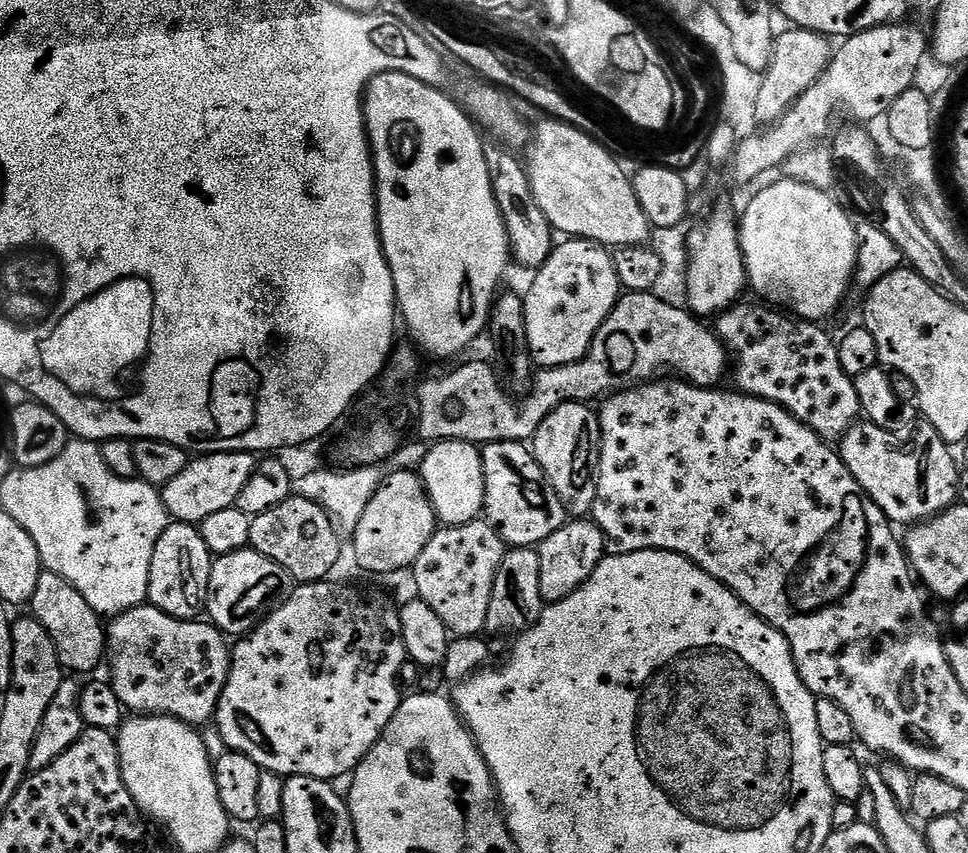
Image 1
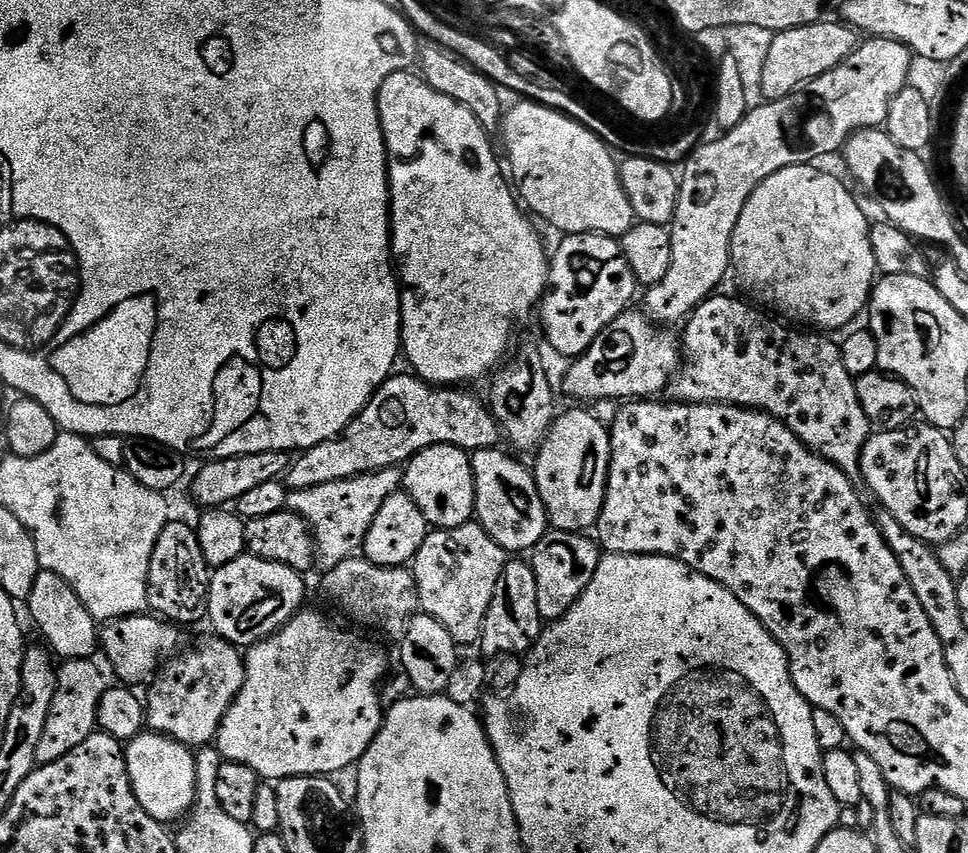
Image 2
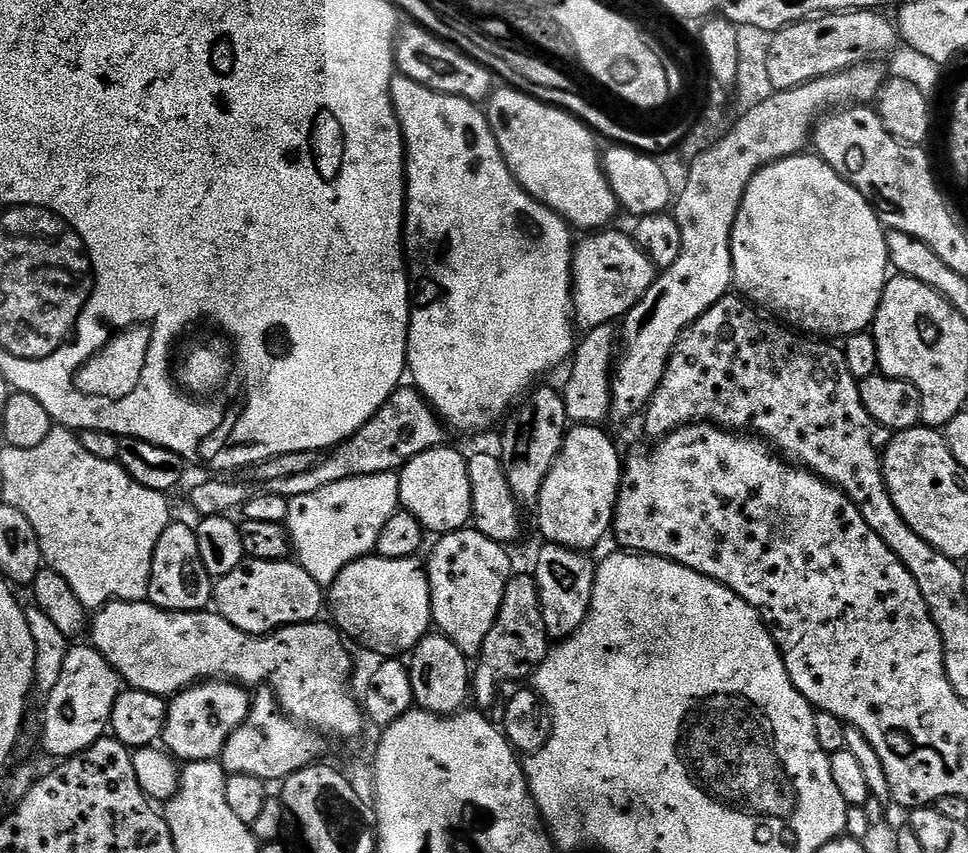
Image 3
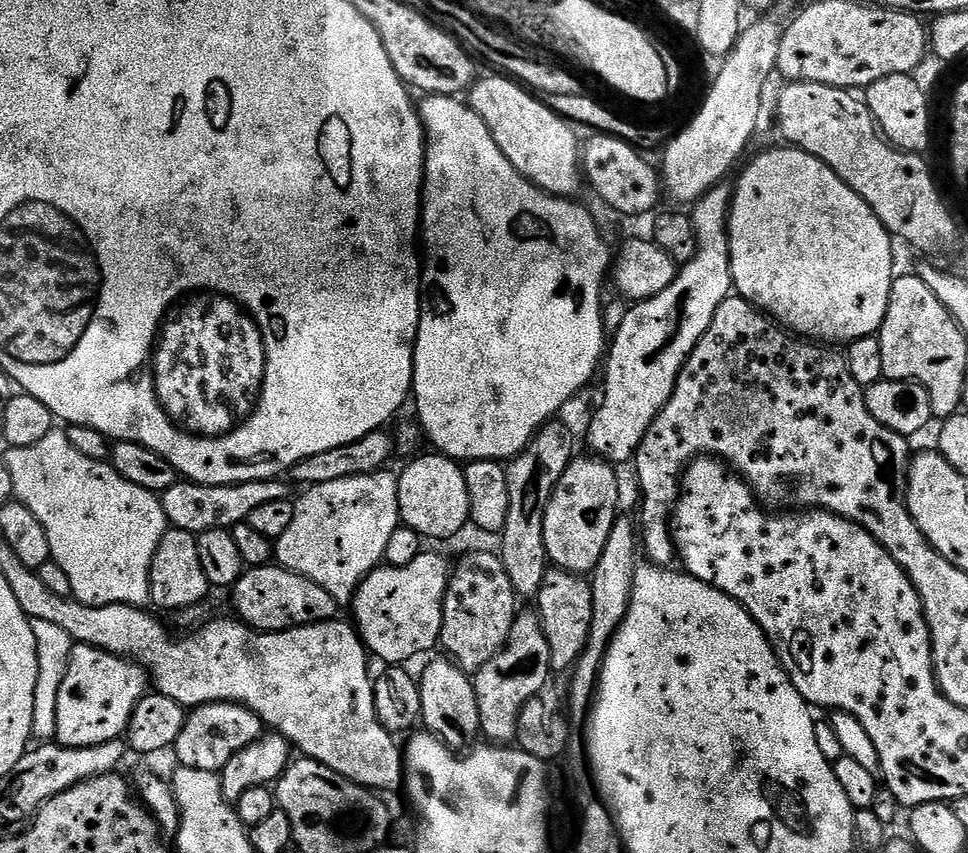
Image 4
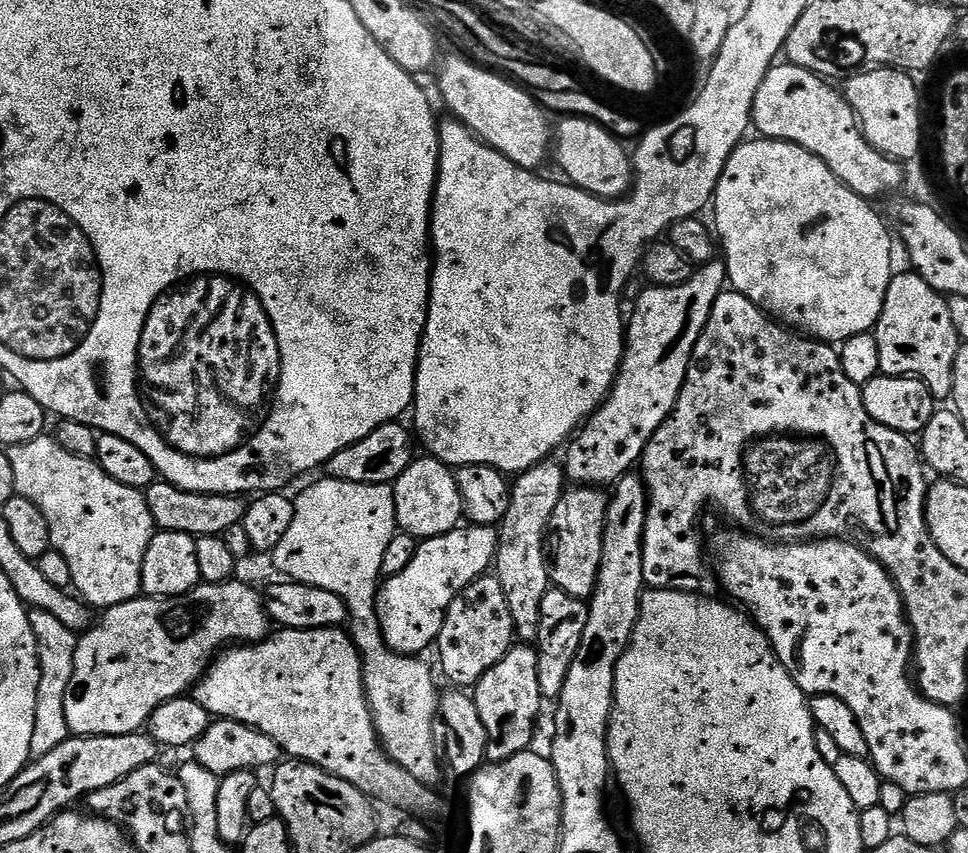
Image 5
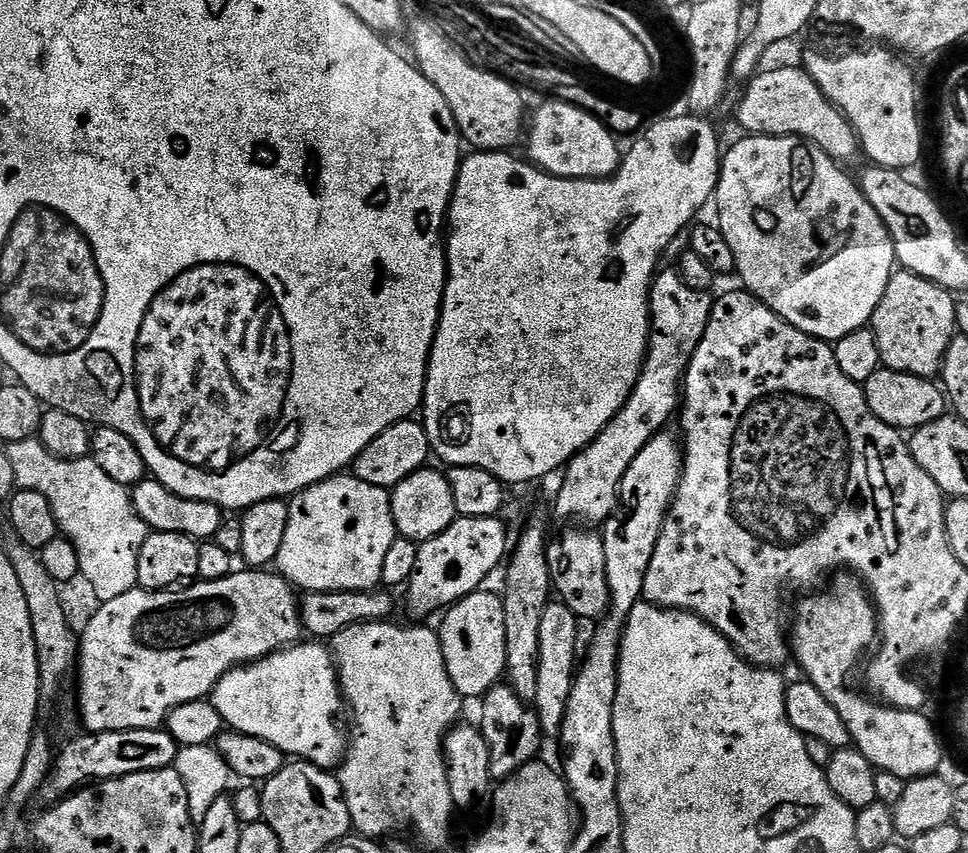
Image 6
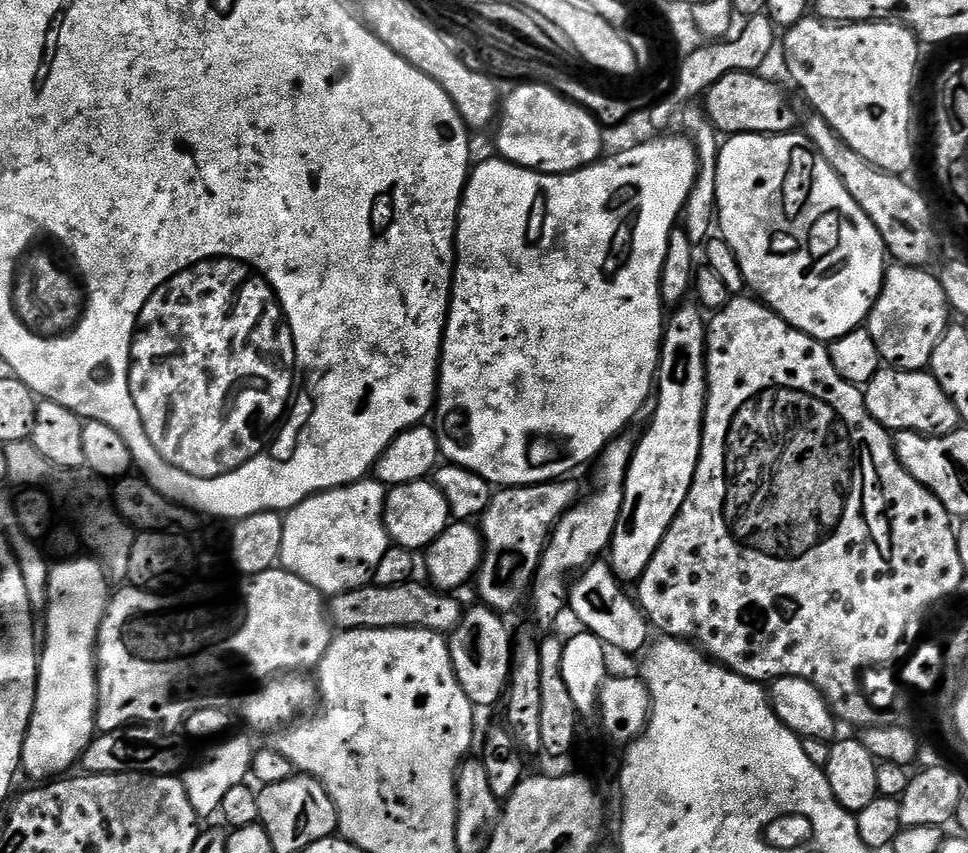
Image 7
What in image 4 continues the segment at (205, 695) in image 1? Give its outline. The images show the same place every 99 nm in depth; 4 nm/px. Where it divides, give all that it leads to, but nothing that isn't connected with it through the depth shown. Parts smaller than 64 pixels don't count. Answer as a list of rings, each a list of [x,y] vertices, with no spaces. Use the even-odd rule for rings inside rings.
[[[203,704],[191,709],[185,715],[182,734],[178,734],[174,745],[176,752],[176,764],[181,768],[193,768],[194,770],[206,770],[207,772],[220,773],[238,754],[238,750],[246,750],[250,742],[254,742],[259,736],[265,735],[266,725],[258,714],[254,714],[246,706],[241,704]]]

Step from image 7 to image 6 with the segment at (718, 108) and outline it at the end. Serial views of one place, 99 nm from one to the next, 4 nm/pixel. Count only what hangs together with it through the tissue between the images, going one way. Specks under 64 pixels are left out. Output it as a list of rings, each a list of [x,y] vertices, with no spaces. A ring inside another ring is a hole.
[[[803,67],[760,72],[747,81],[748,89],[740,96],[736,120],[745,133],[754,136],[798,136],[817,144],[831,160],[852,160],[861,151],[856,131],[844,113],[835,108]]]

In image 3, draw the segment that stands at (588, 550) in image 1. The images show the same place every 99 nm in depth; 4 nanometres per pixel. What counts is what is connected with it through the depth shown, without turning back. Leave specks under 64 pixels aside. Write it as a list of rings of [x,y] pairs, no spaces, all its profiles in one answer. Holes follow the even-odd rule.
[[[549,543],[543,547],[536,556],[534,575],[546,630],[553,641],[559,642],[565,636],[572,636],[588,613],[596,581],[596,564],[591,560],[591,555],[578,552],[575,548]]]

